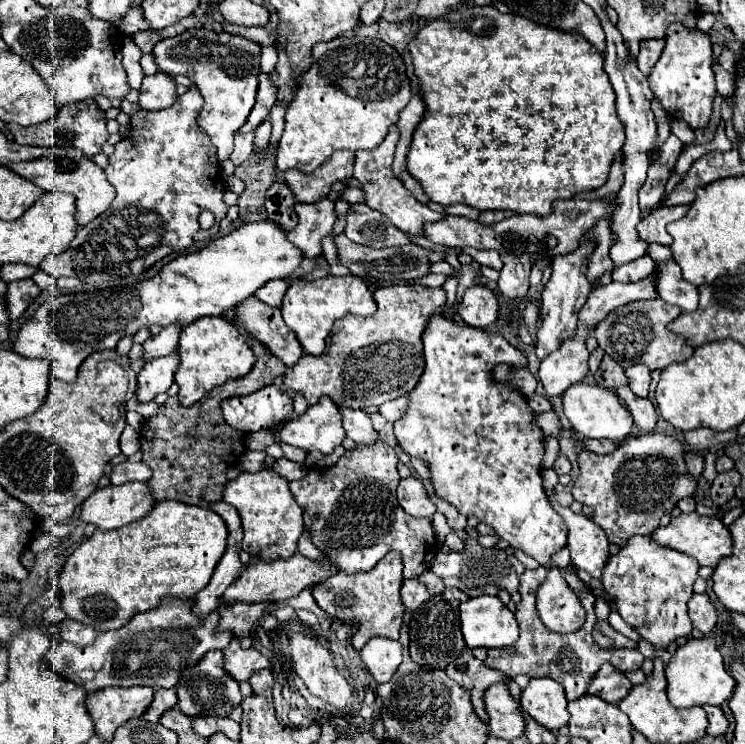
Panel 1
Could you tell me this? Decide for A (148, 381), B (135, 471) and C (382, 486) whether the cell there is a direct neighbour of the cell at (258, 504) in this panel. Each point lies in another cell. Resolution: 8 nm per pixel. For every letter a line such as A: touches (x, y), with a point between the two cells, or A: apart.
A: apart
B: apart
C: touches (297, 504)

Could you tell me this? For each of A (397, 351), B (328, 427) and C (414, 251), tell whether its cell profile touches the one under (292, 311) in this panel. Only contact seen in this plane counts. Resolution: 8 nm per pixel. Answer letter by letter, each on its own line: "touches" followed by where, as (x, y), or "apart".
A: touches (349, 315)
B: apart
C: touches (359, 276)

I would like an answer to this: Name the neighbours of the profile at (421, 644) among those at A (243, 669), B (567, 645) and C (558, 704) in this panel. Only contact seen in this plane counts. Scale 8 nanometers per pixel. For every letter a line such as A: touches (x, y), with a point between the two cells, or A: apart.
A: apart
B: apart
C: apart

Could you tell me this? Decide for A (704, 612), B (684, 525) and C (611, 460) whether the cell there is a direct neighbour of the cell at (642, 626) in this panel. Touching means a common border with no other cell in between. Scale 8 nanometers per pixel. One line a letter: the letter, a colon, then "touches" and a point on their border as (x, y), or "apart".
A: touches (687, 611)
B: touches (675, 550)
C: touches (633, 535)

